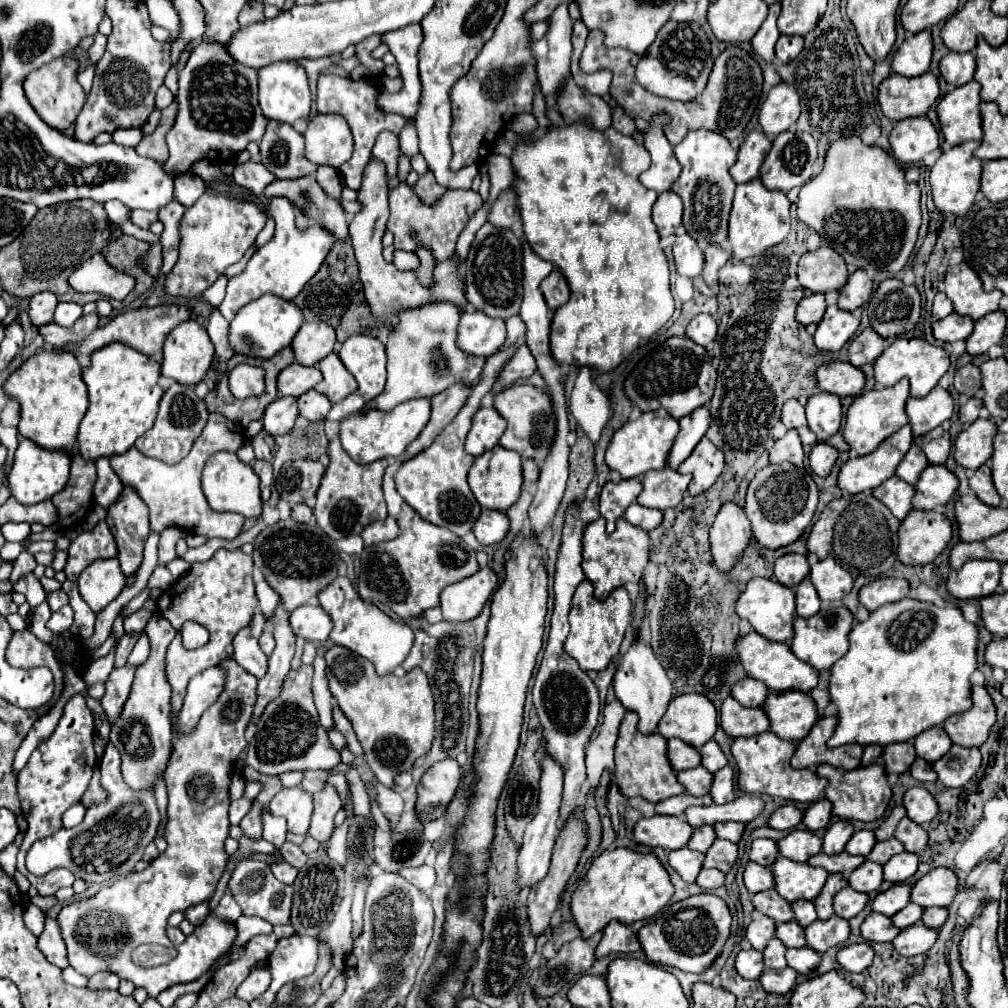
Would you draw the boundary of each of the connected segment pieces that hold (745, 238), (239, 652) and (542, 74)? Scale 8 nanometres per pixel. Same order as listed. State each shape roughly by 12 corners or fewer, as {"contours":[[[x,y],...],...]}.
{"contours":[[[759,178],[735,190],[727,232],[739,260],[789,234],[783,192]],[[255,612],[249,626],[239,630],[235,660],[255,678],[267,672],[267,656],[259,636],[267,624]],[[559,4],[531,44],[537,76],[555,108],[555,84],[569,74],[573,22]]]}

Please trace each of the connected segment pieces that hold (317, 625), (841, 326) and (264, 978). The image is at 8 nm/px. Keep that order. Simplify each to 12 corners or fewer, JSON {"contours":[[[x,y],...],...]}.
{"contours":[[[299,606],[291,612],[295,634],[325,642],[333,630],[321,606]],[[829,306],[817,326],[815,346],[837,352],[855,336],[859,320]],[[255,968],[237,988],[251,1002],[269,988],[267,968]]]}

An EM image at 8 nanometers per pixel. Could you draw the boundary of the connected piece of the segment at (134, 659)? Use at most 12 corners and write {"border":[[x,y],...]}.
{"border":[[145,631],[136,642],[127,664],[143,664],[150,653]]}

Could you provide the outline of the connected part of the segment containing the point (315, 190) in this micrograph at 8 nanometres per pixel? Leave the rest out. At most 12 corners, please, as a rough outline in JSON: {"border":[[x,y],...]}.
{"border":[[313,176],[275,180],[265,196],[287,196],[299,210],[345,240],[339,200]]}

